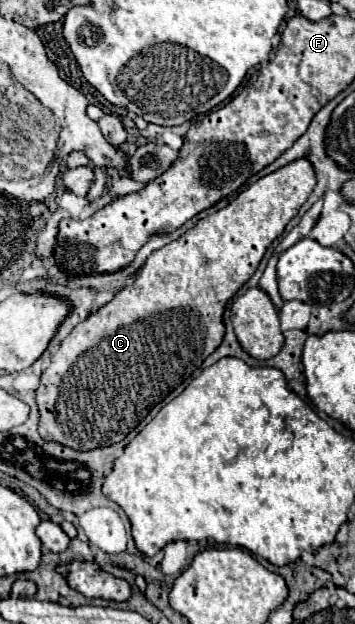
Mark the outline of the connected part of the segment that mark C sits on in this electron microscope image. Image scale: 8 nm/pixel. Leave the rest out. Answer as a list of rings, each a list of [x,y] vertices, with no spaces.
[[[304,158],[296,160],[260,178],[226,208],[202,218],[184,236],[148,256],[134,282],[126,284],[106,306],[80,322],[62,340],[58,352],[52,354],[50,366],[42,372],[36,390],[40,436],[78,452],[112,446],[124,440],[158,402],[192,376],[192,372],[220,346],[224,336],[222,314],[226,302],[256,272],[266,248],[298,214],[300,206],[312,194],[314,184],[316,176],[312,164]]]

